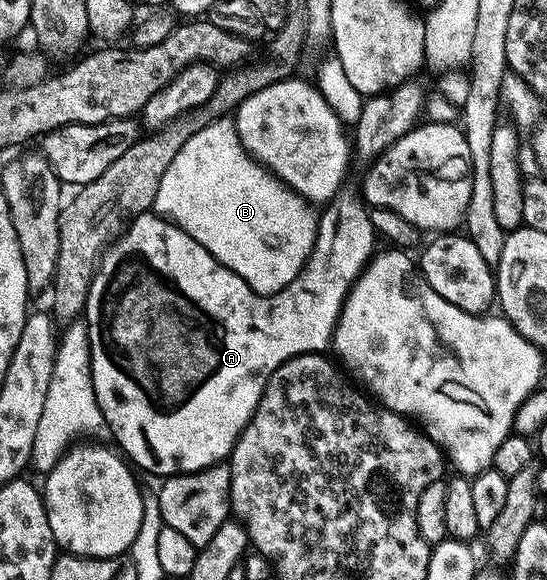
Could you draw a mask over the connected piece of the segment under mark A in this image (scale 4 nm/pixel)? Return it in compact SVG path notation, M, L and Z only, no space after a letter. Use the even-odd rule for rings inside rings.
M158 214L133 217L122 235L101 253L100 263L90 282L90 293L86 296L84 305L84 317L86 316L84 336L88 341L90 353L90 381L94 384L94 393L102 411L105 427L107 429L110 427L115 442L119 444L117 447L125 453L129 463L134 466L139 464L144 471L151 472L152 475L158 476L157 478L177 476L180 472L199 472L201 468L223 463L238 441L238 436L254 416L264 386L271 374L293 356L303 356L305 352L322 354L327 351L325 348L331 347L334 327L338 324L338 316L342 312L342 303L346 301L351 286L358 281L358 275L375 255L374 246L376 236L346 236L344 228L338 228L338 236L318 236L313 253L306 259L306 265L300 270L300 274L296 274L296 278L292 278L292 282L288 282L288 286L284 286L282 292L262 296L252 291L248 282L244 282L244 278L225 268L211 252L200 246L200 242L196 242L183 228L179 228L169 219Z

